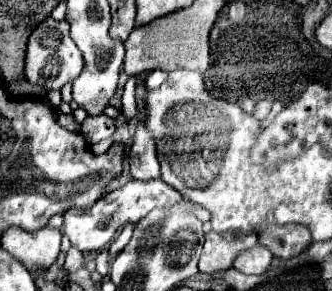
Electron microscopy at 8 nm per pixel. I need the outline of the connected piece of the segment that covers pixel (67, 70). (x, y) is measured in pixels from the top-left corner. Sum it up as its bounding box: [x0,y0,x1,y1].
[26,17,84,89]

